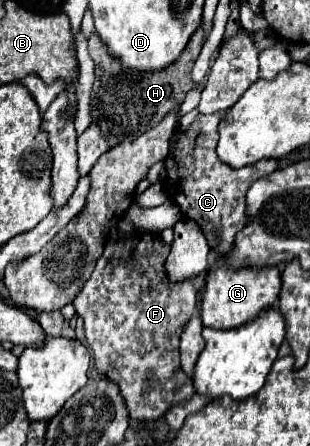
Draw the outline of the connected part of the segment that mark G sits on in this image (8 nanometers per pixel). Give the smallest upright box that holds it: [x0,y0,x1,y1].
[201,264,281,330]

